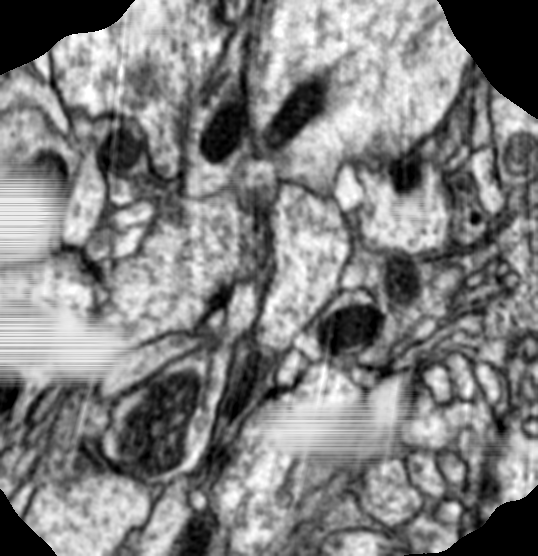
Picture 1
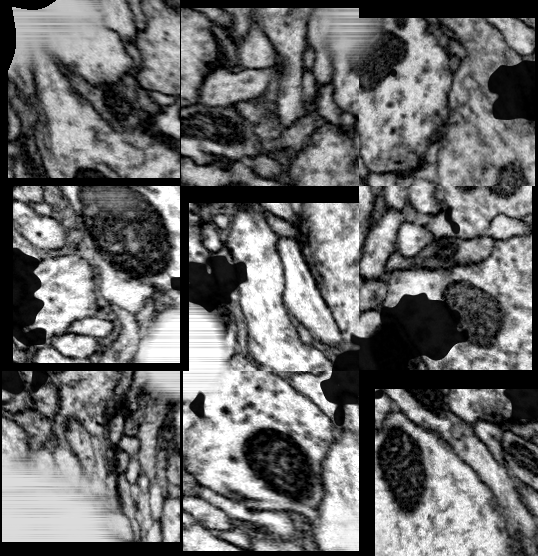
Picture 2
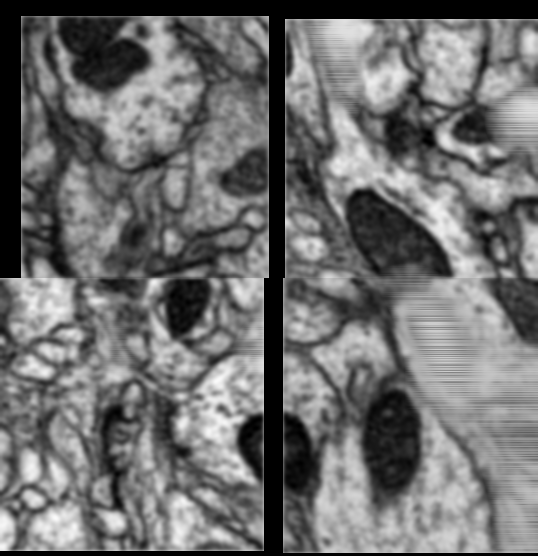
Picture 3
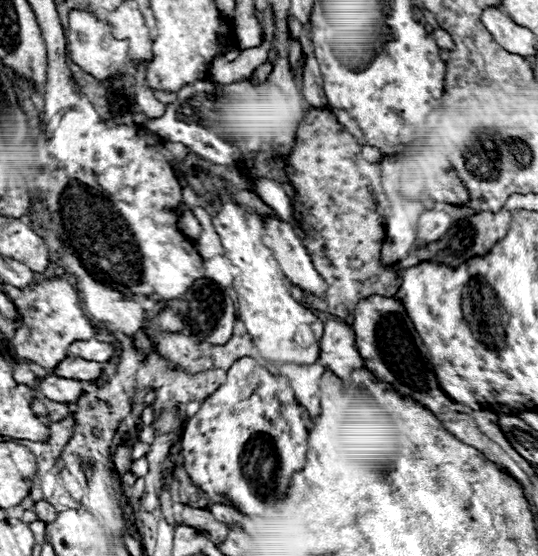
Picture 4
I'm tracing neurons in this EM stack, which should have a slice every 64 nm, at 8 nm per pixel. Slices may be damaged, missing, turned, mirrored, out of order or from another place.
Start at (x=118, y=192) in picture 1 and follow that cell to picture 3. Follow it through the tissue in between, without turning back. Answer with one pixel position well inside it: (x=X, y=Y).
(x=173, y=246)

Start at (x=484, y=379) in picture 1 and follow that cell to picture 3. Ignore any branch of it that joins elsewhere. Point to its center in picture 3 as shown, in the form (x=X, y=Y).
(x=27, y=365)

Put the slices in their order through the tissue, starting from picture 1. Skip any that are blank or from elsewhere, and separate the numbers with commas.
1, 4, 2, 3

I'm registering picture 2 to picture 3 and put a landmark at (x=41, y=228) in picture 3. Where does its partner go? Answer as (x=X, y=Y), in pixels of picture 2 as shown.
(x=291, y=213)

